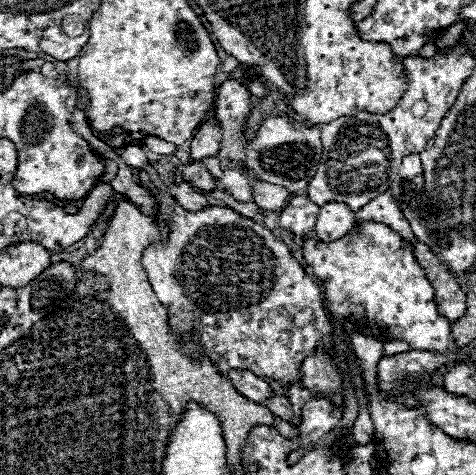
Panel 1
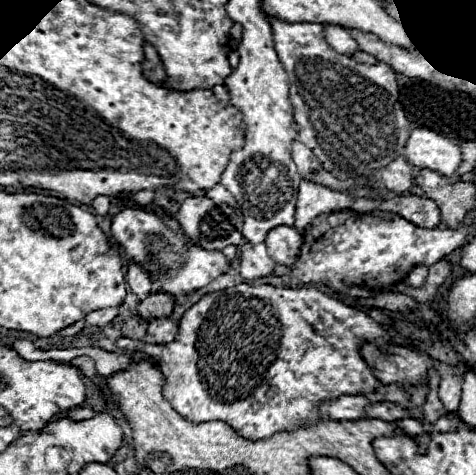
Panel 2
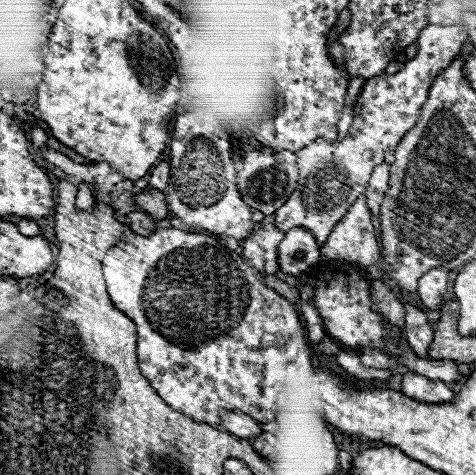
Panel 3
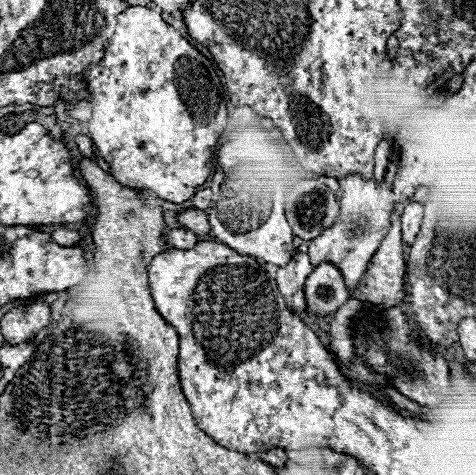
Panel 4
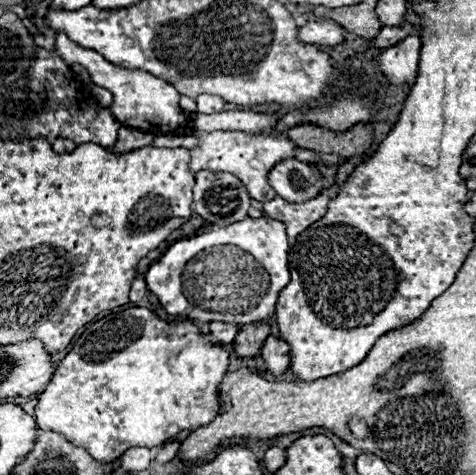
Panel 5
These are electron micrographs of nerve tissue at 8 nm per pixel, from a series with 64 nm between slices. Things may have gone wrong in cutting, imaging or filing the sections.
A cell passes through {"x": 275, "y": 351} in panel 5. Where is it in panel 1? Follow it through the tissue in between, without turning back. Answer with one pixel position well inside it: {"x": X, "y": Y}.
{"x": 190, "y": 199}

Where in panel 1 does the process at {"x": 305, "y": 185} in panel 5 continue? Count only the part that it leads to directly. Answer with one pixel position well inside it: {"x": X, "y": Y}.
{"x": 335, "y": 221}

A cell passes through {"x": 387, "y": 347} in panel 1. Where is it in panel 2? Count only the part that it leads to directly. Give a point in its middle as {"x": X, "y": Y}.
{"x": 416, "y": 278}

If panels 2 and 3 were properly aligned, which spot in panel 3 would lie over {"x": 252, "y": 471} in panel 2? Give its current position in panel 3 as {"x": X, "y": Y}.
{"x": 119, "y": 396}

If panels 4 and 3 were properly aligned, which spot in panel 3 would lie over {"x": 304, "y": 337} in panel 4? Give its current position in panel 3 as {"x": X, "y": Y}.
{"x": 278, "y": 307}

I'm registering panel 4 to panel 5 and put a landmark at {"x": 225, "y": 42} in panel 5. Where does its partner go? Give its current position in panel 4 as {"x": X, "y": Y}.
{"x": 472, "y": 245}

